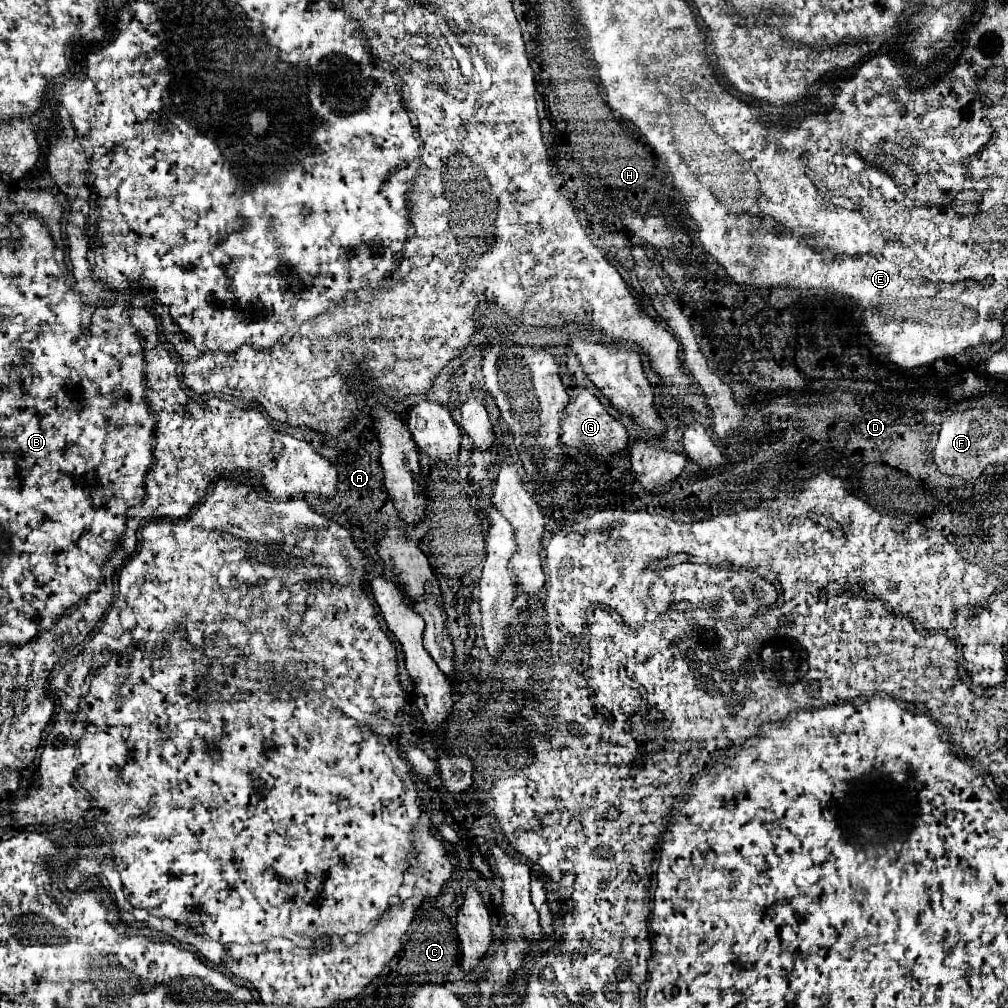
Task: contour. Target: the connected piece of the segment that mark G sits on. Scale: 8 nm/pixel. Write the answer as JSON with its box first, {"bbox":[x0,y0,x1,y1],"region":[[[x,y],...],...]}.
{"bbox":[560,386,628,458],"region":[[[574,386],[574,388],[576,388],[576,396],[568,402],[566,418],[562,418],[560,422],[562,424],[560,440],[566,446],[580,448],[582,452],[596,454],[598,458],[622,452],[628,444],[628,430],[606,412],[606,408],[600,404],[600,400],[594,394],[588,392],[588,388],[582,388],[582,386]]]}

